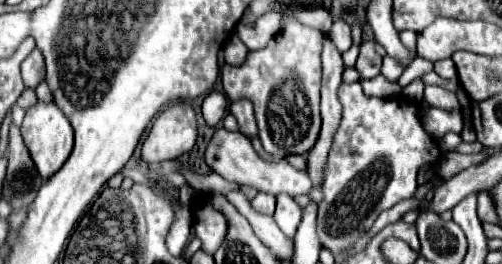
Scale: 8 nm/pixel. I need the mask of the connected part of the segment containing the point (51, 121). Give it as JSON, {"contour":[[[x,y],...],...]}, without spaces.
{"contour":[[[37,102],[35,106],[31,106],[21,124],[21,134],[25,138],[25,144],[31,152],[31,158],[35,162],[39,174],[43,176],[43,180],[53,176],[71,154],[73,128],[71,128],[71,122],[67,120],[67,116],[59,110],[59,106],[55,102]]]}

